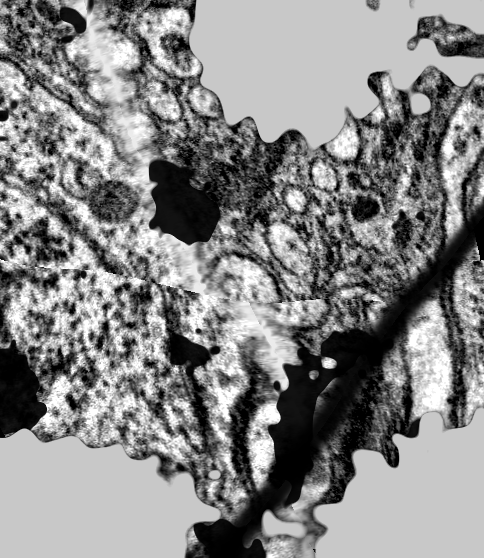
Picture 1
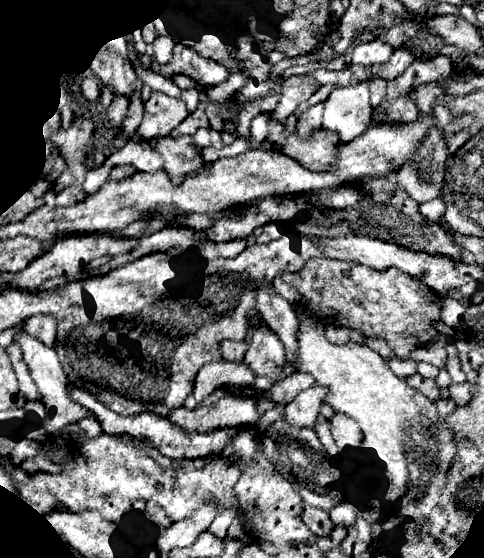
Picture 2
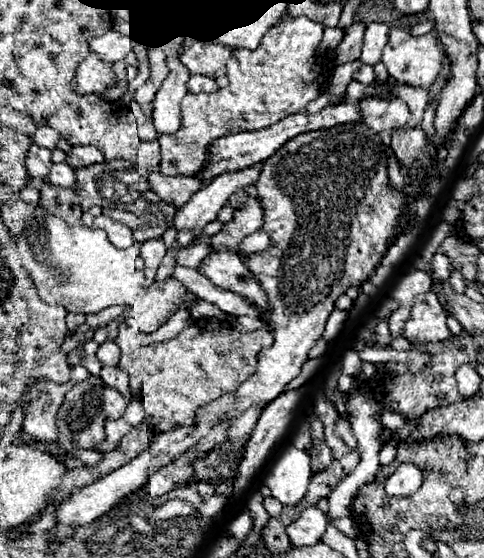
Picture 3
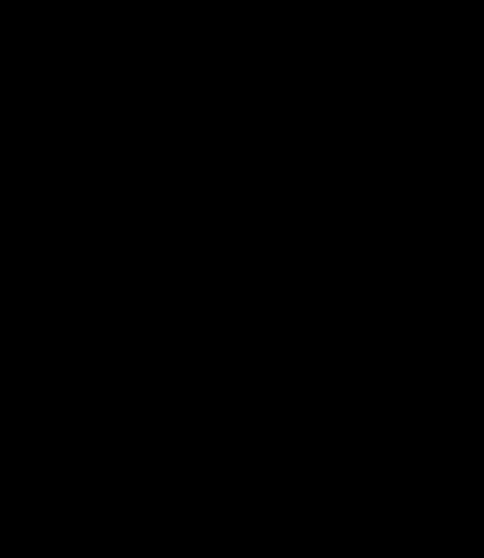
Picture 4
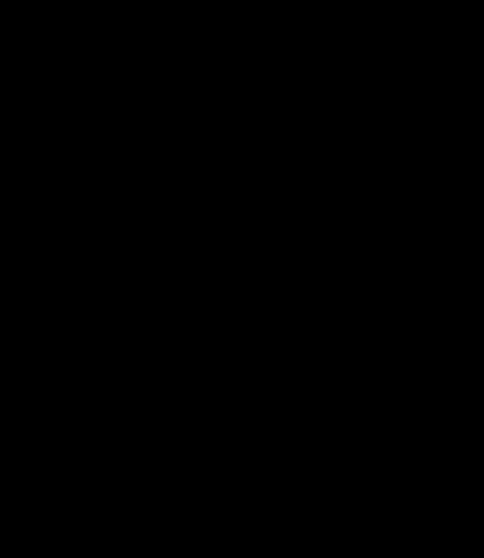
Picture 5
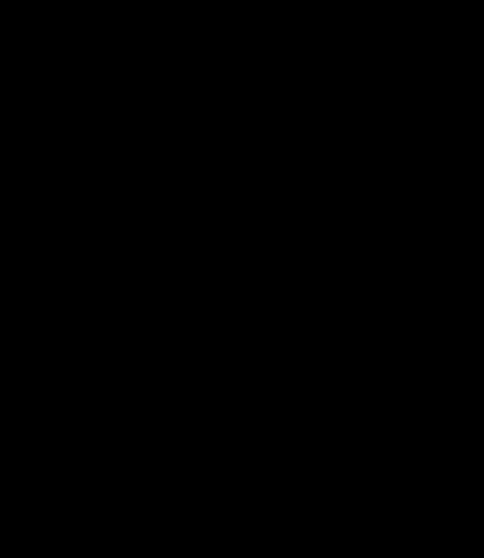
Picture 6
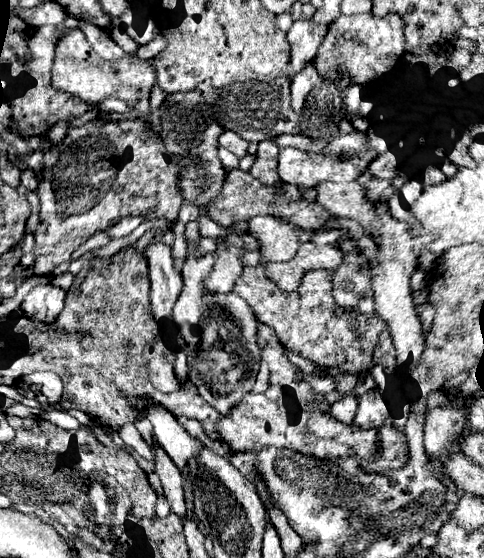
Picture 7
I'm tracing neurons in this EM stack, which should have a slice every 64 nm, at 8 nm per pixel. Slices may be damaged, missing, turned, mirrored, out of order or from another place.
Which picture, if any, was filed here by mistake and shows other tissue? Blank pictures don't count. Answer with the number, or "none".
1

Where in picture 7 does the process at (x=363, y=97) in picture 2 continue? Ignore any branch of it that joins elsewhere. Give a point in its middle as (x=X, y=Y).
(x=169, y=435)

